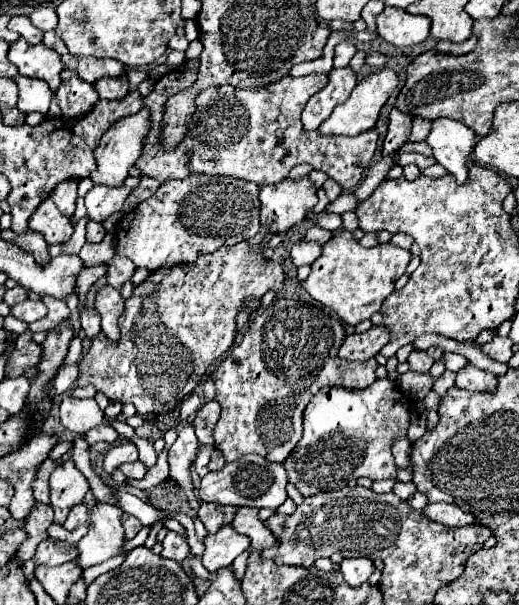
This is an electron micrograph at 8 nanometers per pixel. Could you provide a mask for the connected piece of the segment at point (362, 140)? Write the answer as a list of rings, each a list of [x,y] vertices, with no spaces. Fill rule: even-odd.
[[[191,60],[187,70],[173,70],[159,78],[155,82],[153,92],[143,98],[145,108],[151,110],[153,126],[145,140],[143,154],[137,160],[137,168],[147,172],[145,176],[155,178],[159,182],[169,178],[187,178],[193,172],[211,174],[211,176],[233,176],[243,178],[255,184],[275,184],[281,182],[289,170],[301,162],[313,164],[315,170],[325,172],[329,178],[333,178],[343,190],[353,190],[361,178],[367,166],[371,166],[373,152],[377,148],[377,130],[365,130],[357,136],[321,136],[317,130],[307,132],[301,124],[301,112],[307,104],[307,100],[323,90],[327,86],[329,76],[327,74],[307,74],[301,78],[285,76],[269,86],[257,86],[257,88],[243,88],[243,92],[233,94],[233,104],[227,102],[223,108],[223,100],[213,106],[213,112],[195,112],[191,118],[191,126],[185,134],[185,138],[177,144],[175,150],[167,152],[159,148],[159,130],[163,126],[163,114],[165,114],[165,102],[181,92],[193,86],[197,80],[197,68],[199,62]]]

